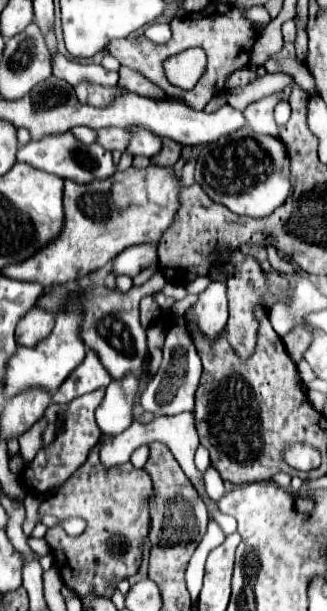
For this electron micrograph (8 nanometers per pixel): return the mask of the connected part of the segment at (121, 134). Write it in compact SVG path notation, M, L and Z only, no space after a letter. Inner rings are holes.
M105 127L105 129L97 131L95 143L105 147L107 151L115 151L115 149L123 151L129 143L129 133L125 129L119 129L119 127Z

